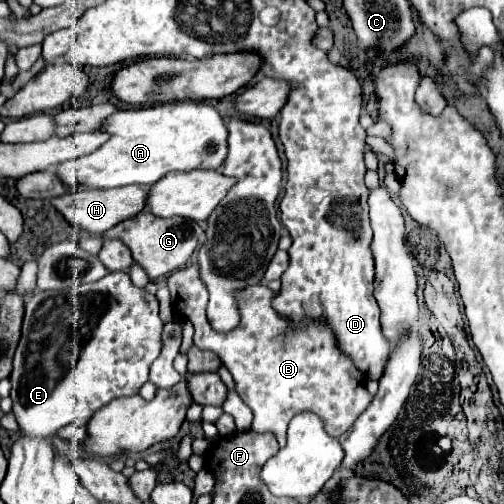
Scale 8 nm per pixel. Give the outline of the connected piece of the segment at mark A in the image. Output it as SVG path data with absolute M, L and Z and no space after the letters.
M169 102L169 104L155 104L147 108L131 108L119 110L111 114L97 132L107 132L109 138L103 142L95 152L87 156L79 156L75 160L63 162L55 174L63 184L73 190L97 190L97 188L117 188L117 186L153 186L161 180L167 172L173 170L195 170L195 168L213 168L219 170L227 156L227 128L219 112L201 102Z

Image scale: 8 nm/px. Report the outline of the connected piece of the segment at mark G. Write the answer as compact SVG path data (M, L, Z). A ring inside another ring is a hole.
M143 210L137 216L119 222L115 228L107 230L103 234L107 240L121 240L129 250L133 260L147 272L149 280L155 280L159 276L171 274L173 270L181 268L187 258L193 254L197 246L197 234L195 234L195 222L187 218L155 218L151 212Z

